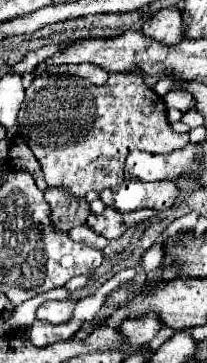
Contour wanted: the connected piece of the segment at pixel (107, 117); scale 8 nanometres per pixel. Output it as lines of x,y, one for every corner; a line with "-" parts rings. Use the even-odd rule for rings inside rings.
42,71
28,85
16,123
18,135
24,137
40,161
48,187
64,187
74,197
84,197
88,191
102,191
106,187
120,185
120,181
124,181
124,161
132,149
148,153
172,153
188,145
188,135
174,133
172,125
168,123
164,101
150,87
146,87
142,77
134,77
132,73
110,75
104,85
96,87
80,77
52,75

